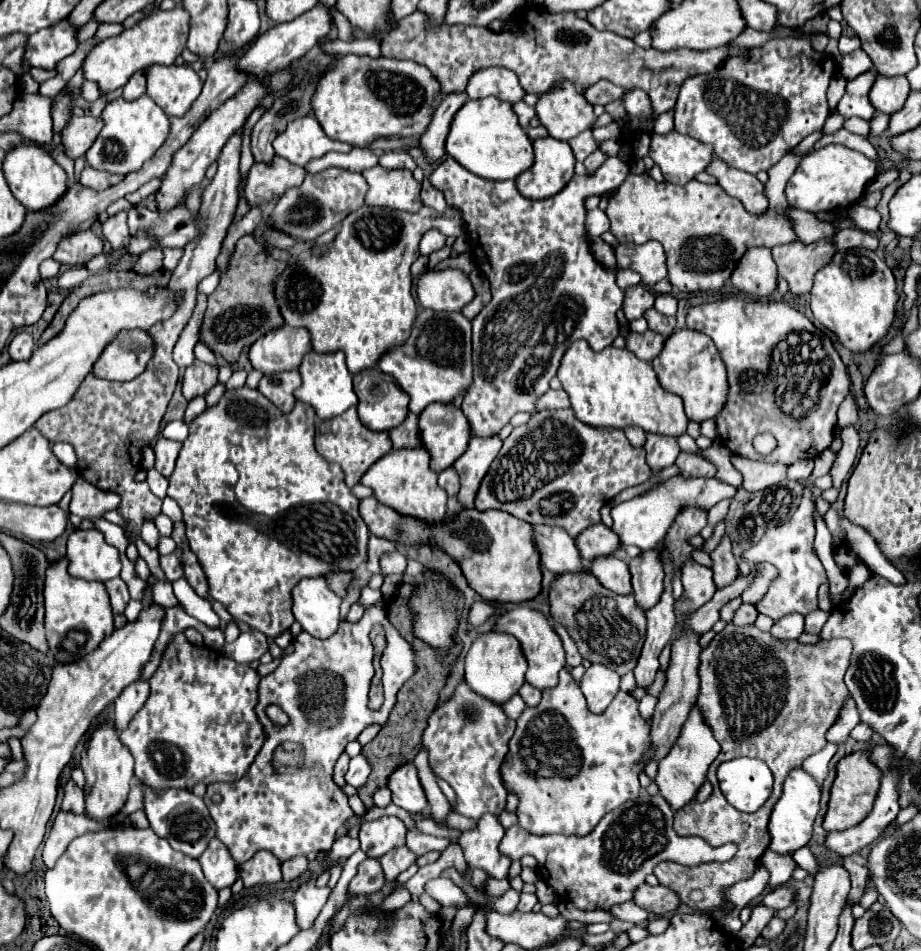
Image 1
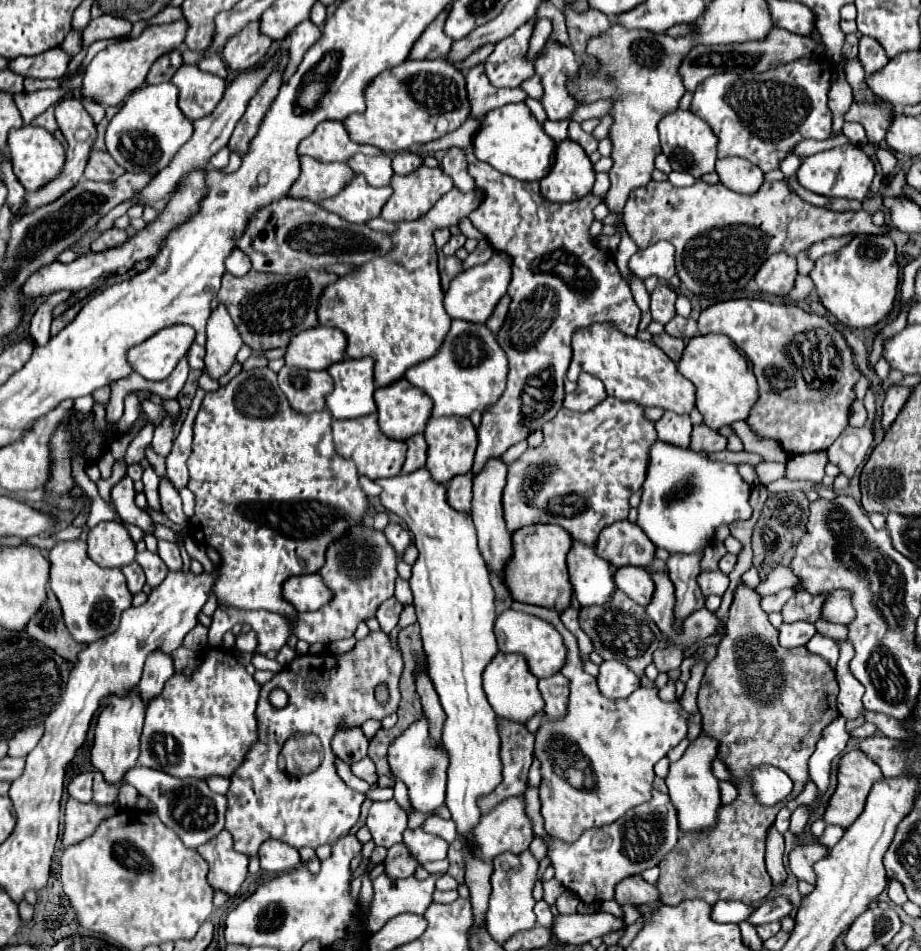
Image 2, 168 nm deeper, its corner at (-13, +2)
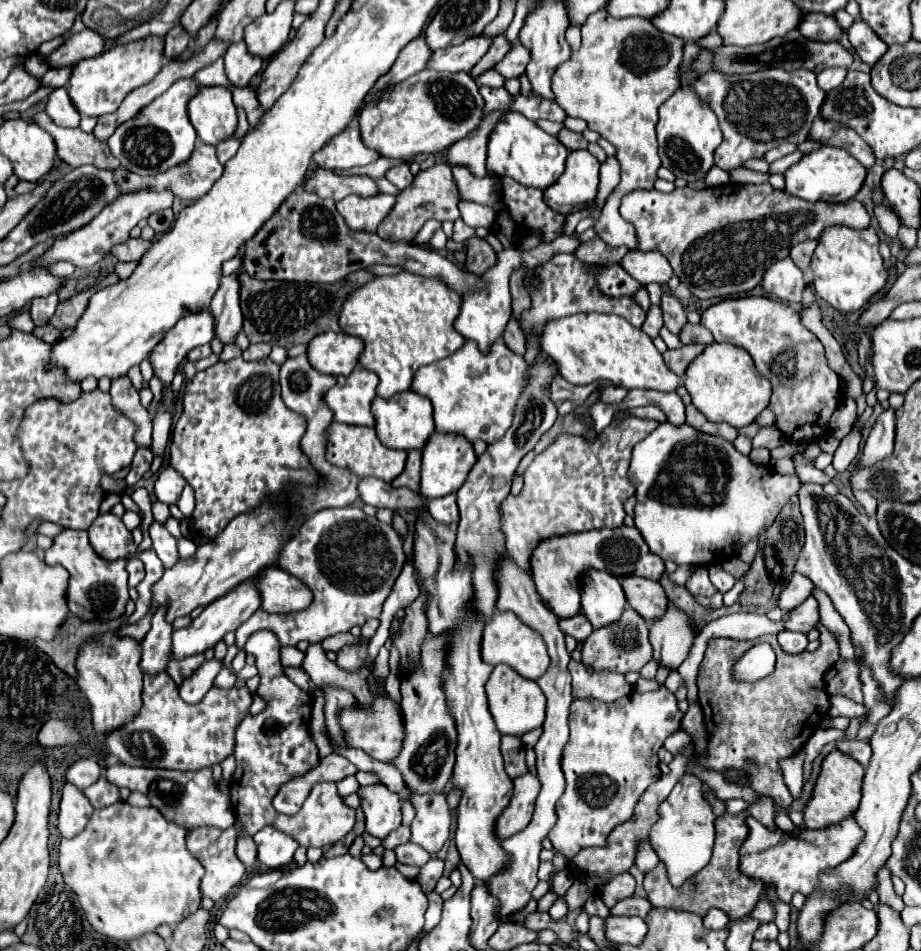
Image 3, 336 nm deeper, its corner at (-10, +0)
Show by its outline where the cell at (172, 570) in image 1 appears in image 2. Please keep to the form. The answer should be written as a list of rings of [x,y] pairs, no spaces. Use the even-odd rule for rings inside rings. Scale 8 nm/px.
[[[159,540],[157,544],[157,554],[163,558],[163,562],[167,564],[169,570],[181,570],[183,562],[181,562],[181,554],[175,542],[167,542],[167,540]]]

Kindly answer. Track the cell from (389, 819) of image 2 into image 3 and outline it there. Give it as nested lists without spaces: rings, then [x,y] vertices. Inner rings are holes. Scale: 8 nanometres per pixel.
[[[384,784],[360,786],[362,810],[366,814],[366,832],[384,840],[390,832],[400,828],[400,796],[390,792]]]

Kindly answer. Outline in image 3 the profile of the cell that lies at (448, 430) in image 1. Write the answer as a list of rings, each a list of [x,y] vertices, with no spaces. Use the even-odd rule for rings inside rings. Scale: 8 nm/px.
[[[434,432],[430,436],[430,442],[426,442],[426,446],[422,450],[420,494],[424,498],[432,500],[432,498],[456,492],[464,484],[474,462],[476,462],[474,448],[472,448],[472,444],[466,444],[466,440],[462,440],[462,436],[438,436],[438,432]]]

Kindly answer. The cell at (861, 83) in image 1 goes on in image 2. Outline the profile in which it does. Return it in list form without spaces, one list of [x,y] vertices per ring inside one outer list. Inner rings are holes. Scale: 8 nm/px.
[[[881,100],[881,106],[851,106],[845,114],[845,122],[857,122],[865,128],[869,146],[877,146],[885,138],[885,126],[889,126],[889,114],[893,114],[893,106]]]

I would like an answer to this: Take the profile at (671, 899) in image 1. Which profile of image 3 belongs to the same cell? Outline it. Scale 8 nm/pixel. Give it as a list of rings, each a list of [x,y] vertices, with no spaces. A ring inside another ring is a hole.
[[[620,874],[616,876],[614,880],[610,880],[604,888],[602,888],[602,894],[600,898],[604,900],[604,904],[608,908],[612,908],[618,900],[624,900],[628,896],[634,894],[634,888],[636,888],[636,880],[632,878],[632,874]]]

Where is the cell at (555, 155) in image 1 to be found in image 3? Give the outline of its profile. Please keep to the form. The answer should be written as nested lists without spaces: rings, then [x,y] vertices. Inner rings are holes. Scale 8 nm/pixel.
[[[588,150],[570,152],[560,180],[544,190],[546,204],[560,214],[570,214],[590,206],[598,190],[598,168],[598,160]]]

